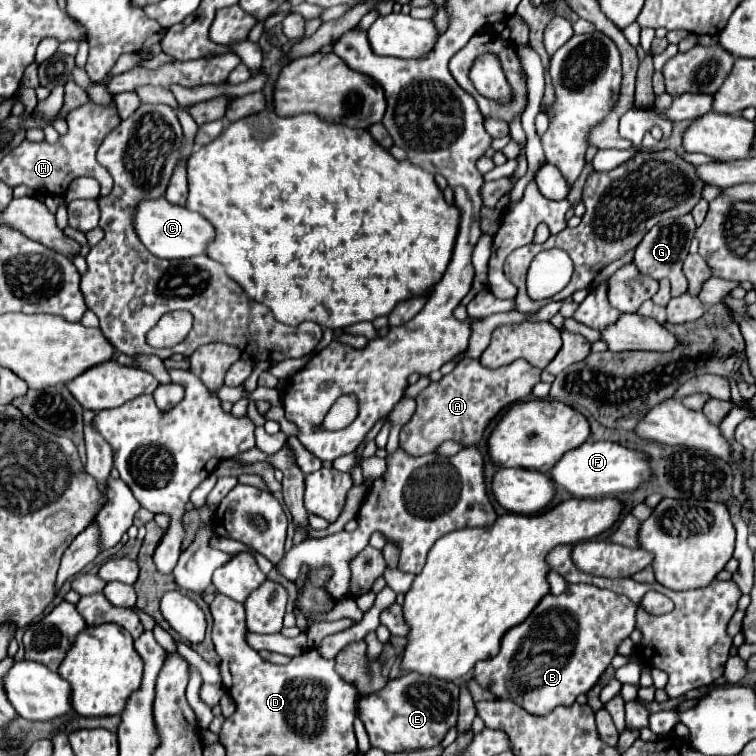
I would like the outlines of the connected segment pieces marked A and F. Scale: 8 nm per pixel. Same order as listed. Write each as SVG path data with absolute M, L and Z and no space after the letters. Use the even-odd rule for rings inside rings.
M462 359L452 373L444 375L438 383L430 383L418 393L416 413L402 429L400 445L410 455L432 453L448 439L470 447L482 439L486 425L502 407L526 399L538 381L540 369L522 359L500 369L484 369L476 359Z
M586 441L578 449L564 453L548 475L558 487L564 487L574 497L610 497L634 491L650 477L650 465L642 453L630 451L618 443Z

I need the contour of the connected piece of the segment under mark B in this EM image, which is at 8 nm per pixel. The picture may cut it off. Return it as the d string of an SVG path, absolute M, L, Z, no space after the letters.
M568 585L562 595L546 595L524 623L516 625L516 629L510 629L502 639L500 653L492 659L478 661L472 677L498 697L506 697L508 691L510 699L528 713L548 715L558 705L572 705L578 695L588 693L594 687L614 659L618 643L634 631L634 625L636 605L628 597L592 585Z

